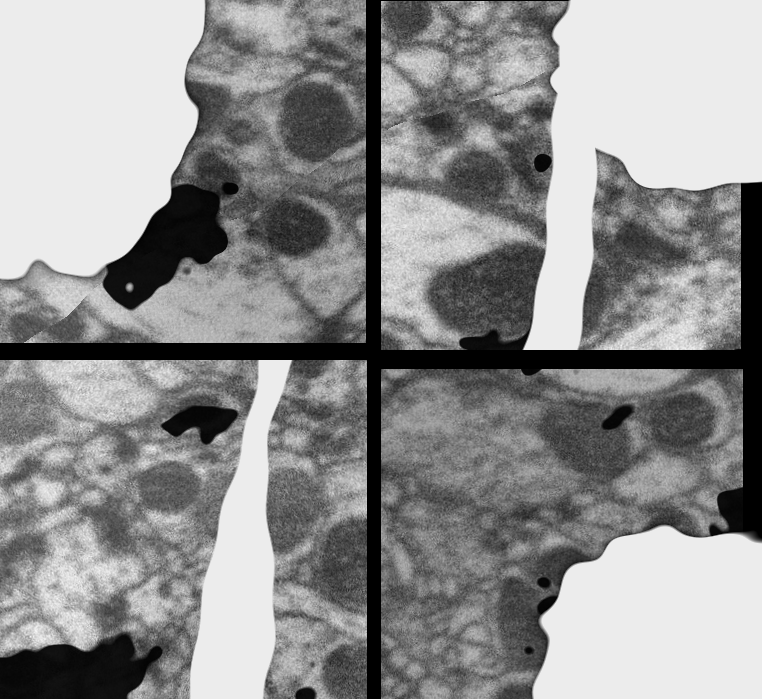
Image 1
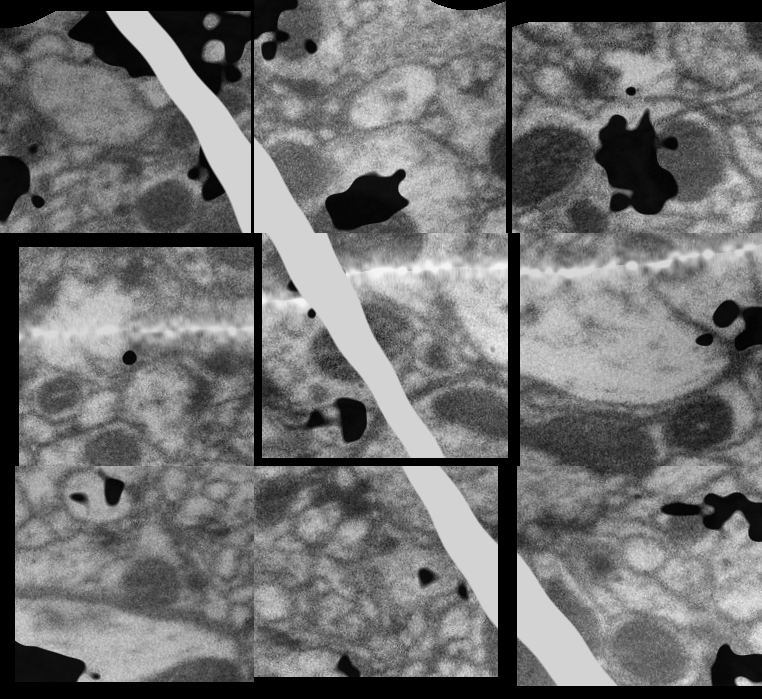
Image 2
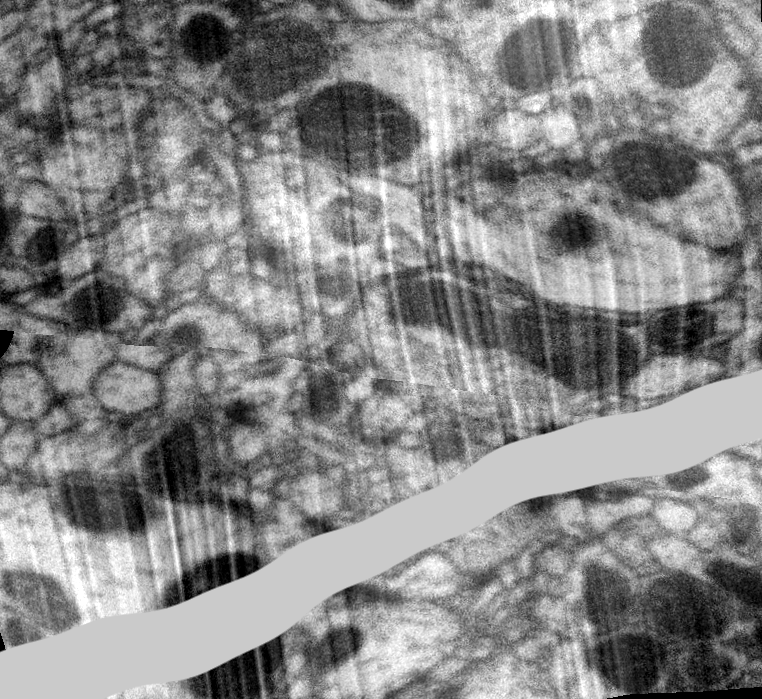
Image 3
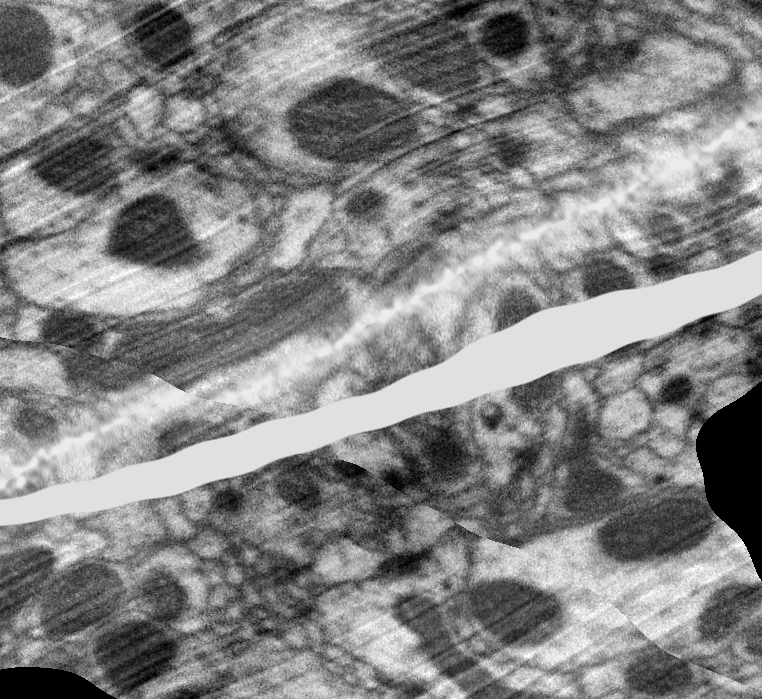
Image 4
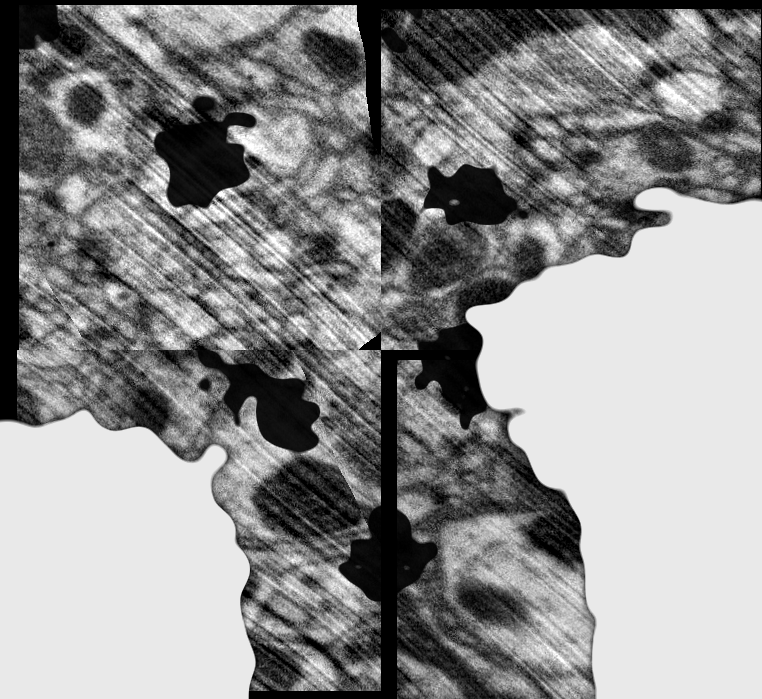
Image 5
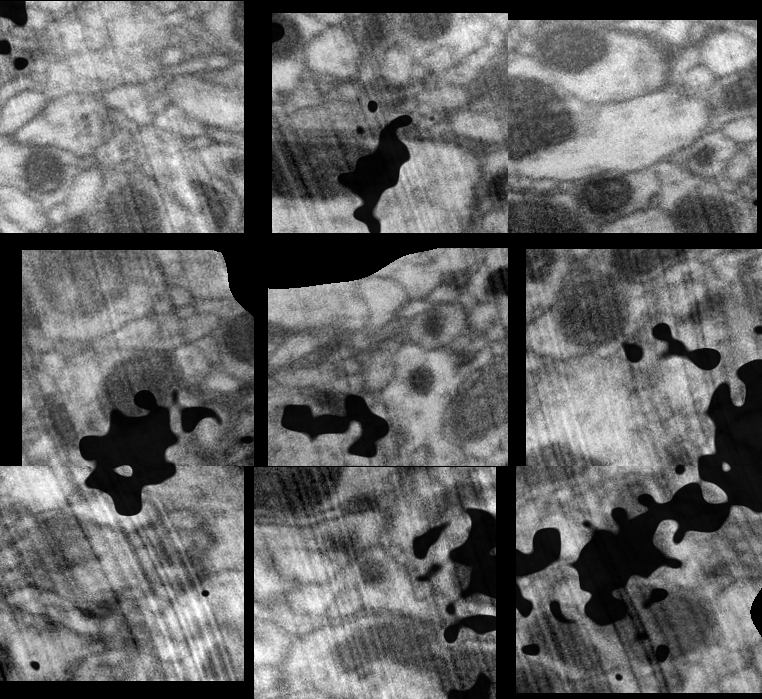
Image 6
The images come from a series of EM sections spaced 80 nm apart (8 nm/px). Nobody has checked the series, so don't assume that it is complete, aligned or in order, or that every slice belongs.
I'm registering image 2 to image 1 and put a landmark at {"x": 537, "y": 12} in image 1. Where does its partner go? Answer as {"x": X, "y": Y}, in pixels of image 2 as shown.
{"x": 231, "y": 439}

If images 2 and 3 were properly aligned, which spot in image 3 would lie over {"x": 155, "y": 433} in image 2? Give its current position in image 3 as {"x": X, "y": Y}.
{"x": 137, "y": 282}

